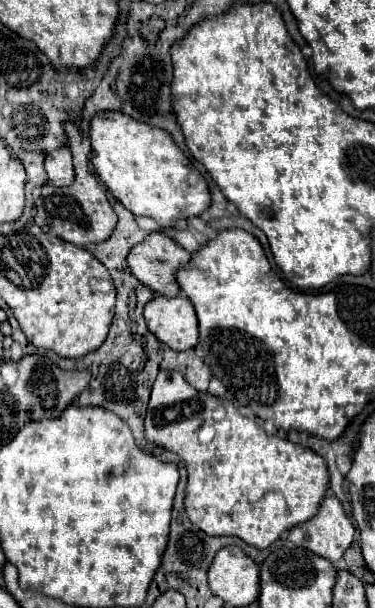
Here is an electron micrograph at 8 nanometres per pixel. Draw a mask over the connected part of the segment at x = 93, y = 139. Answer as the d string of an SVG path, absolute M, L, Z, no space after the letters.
M106 110L90 120L90 162L98 180L134 216L148 216L166 230L176 220L198 216L210 204L208 184L190 164L184 152L162 128L128 118L128 114Z

